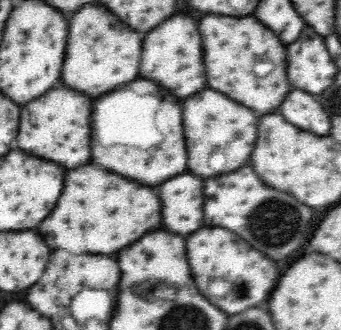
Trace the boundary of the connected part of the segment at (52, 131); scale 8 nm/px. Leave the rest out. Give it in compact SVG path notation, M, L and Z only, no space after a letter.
M60 86L56 90L48 90L44 96L28 102L22 110L20 118L20 134L18 146L22 150L32 150L32 154L40 154L42 158L52 158L66 168L82 166L90 160L90 126L92 116L92 98L76 92L68 86Z

